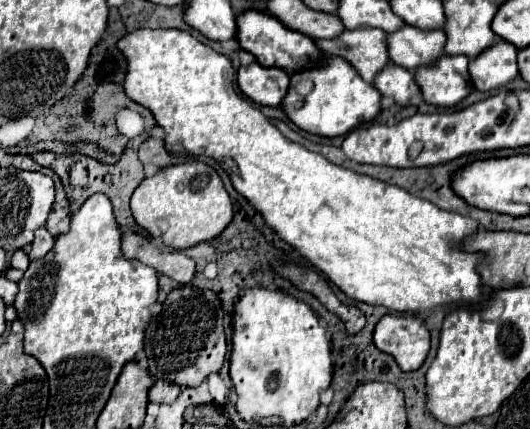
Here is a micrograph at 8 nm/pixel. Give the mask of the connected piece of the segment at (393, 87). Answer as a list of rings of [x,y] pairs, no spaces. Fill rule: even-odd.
[[[396,64],[386,66],[386,70],[382,70],[382,74],[378,74],[378,78],[374,78],[374,86],[382,96],[394,98],[394,102],[400,106],[406,106],[410,102],[410,98],[420,92],[418,84],[414,82],[412,72],[408,72],[402,66],[396,66]]]

